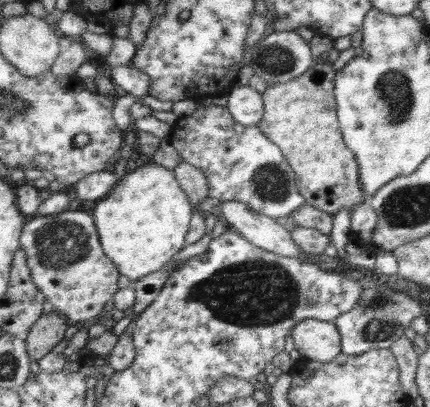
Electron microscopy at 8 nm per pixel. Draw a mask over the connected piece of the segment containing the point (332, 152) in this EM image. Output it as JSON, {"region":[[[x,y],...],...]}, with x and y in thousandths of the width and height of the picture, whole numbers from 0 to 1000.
{"region":[[[749,150],[730,155],[714,177],[672,201],[626,211],[607,229],[614,285],[598,305],[679,410],[691,464],[709,496],[767,526],[856,494],[840,467],[828,386],[805,361],[791,322],[777,201],[774,162]]]}

